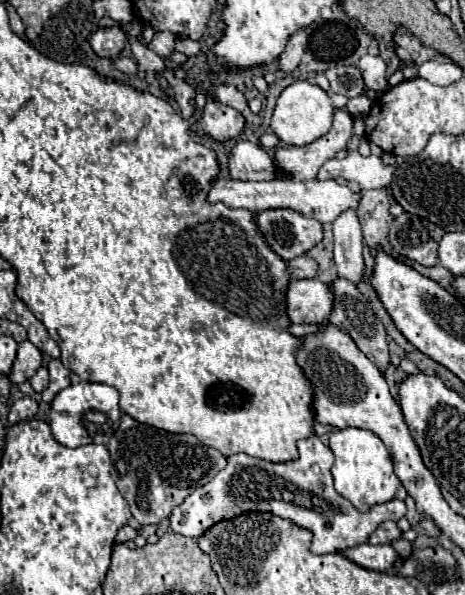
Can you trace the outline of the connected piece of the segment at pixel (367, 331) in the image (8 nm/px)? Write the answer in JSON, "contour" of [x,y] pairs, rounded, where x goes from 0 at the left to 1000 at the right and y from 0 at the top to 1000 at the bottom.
{"contour":[[[735,466],[718,469],[710,476],[714,482],[714,492],[718,492],[718,516],[714,516],[714,526],[705,533],[710,543],[718,543],[723,550],[731,550],[735,556],[744,556],[761,576],[770,580],[770,587],[796,603],[804,607],[804,613],[813,613],[817,624],[826,624],[834,617],[834,576],[830,576],[830,556],[826,556],[826,546],[817,543],[817,536],[804,529],[791,503],[770,489],[770,482]]]}

